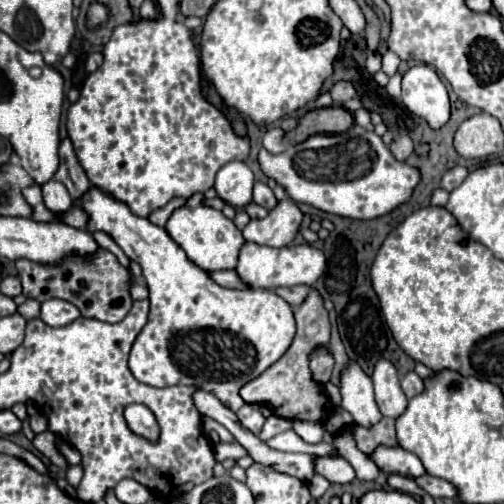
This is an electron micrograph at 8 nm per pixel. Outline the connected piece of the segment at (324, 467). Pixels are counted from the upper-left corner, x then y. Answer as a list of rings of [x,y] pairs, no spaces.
[[[336,456],[336,458],[314,458],[314,470],[316,470],[316,474],[320,474],[326,480],[336,482],[336,484],[348,484],[356,478],[350,462],[340,458],[340,456]]]

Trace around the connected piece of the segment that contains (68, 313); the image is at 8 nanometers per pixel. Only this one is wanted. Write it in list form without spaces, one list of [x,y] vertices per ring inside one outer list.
[[[58,298],[46,300],[40,308],[40,320],[46,322],[48,326],[66,326],[74,322],[78,316],[80,316],[80,310],[74,304]]]

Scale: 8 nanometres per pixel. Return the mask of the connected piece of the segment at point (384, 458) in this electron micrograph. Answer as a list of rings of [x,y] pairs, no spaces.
[[[380,448],[370,456],[376,466],[388,474],[402,474],[408,478],[420,478],[426,474],[422,460],[404,448]]]

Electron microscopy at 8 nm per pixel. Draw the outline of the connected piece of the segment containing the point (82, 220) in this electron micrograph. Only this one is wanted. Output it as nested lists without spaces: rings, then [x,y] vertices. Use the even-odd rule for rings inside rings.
[[[70,208],[68,212],[64,212],[62,216],[58,216],[60,222],[66,222],[68,226],[74,226],[74,228],[86,228],[86,214],[80,210],[80,208]]]

